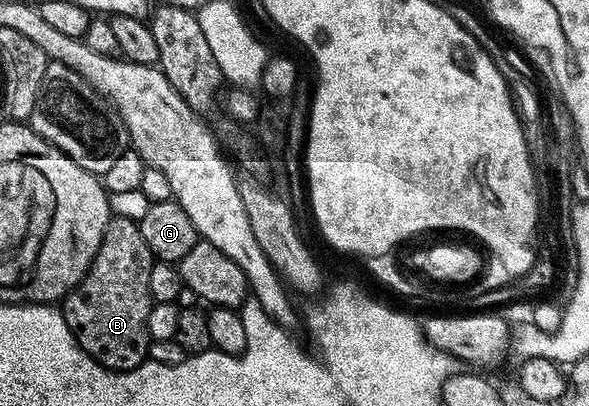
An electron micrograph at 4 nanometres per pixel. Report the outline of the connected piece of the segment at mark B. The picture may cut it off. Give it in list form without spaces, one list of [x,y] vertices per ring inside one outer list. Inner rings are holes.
[[[109,217],[108,227],[84,278],[62,299],[62,316],[74,340],[107,370],[133,370],[149,357],[148,317],[153,308],[150,268],[154,259],[135,221]]]

